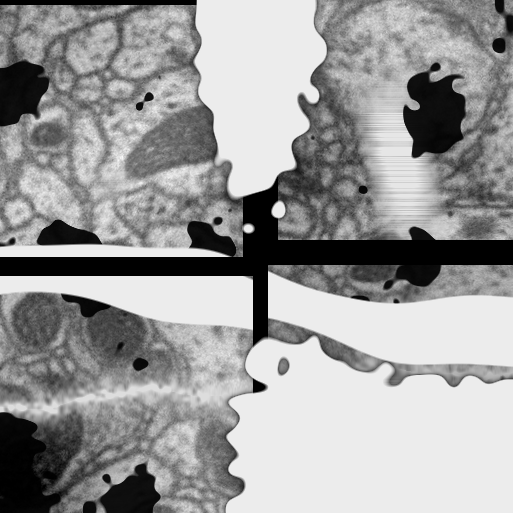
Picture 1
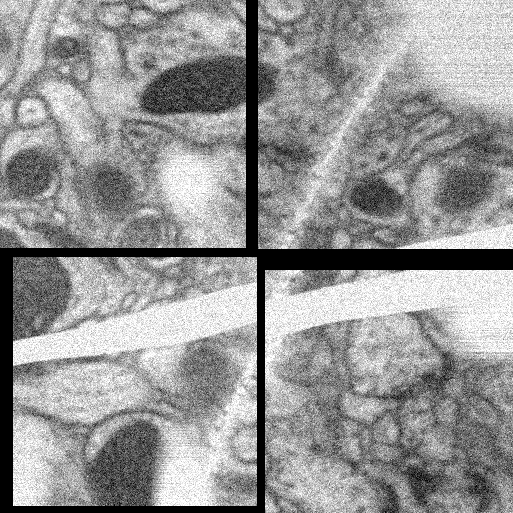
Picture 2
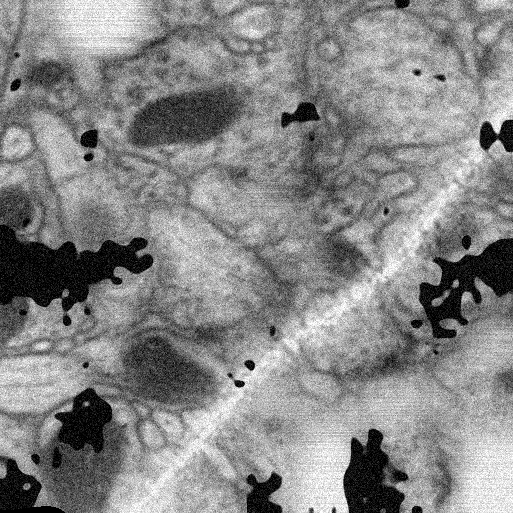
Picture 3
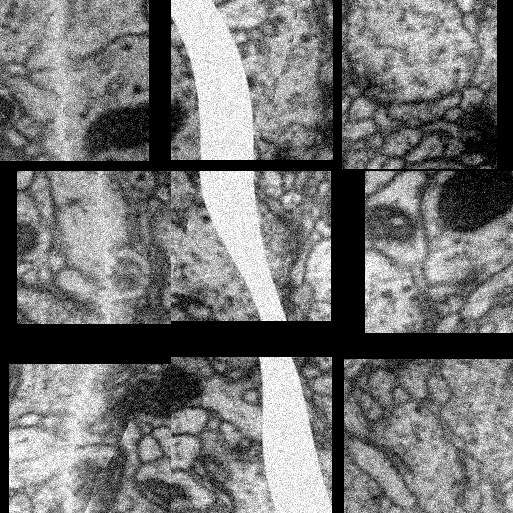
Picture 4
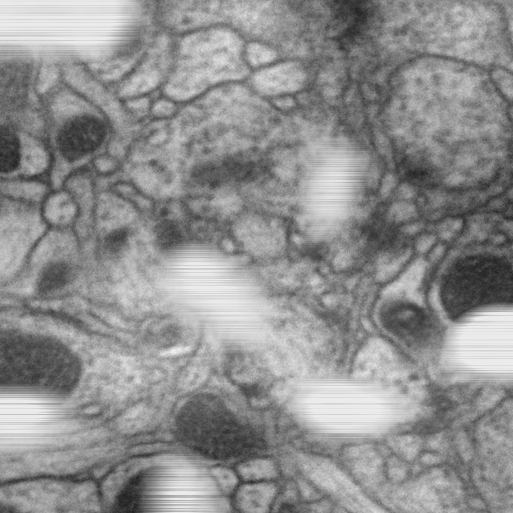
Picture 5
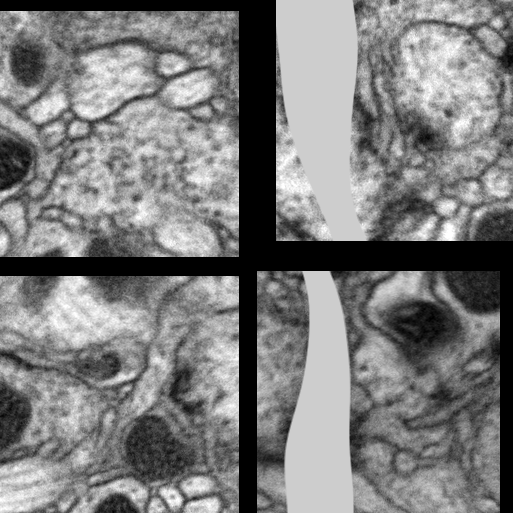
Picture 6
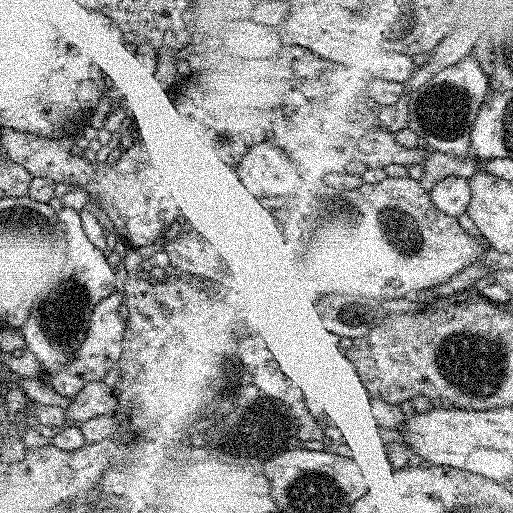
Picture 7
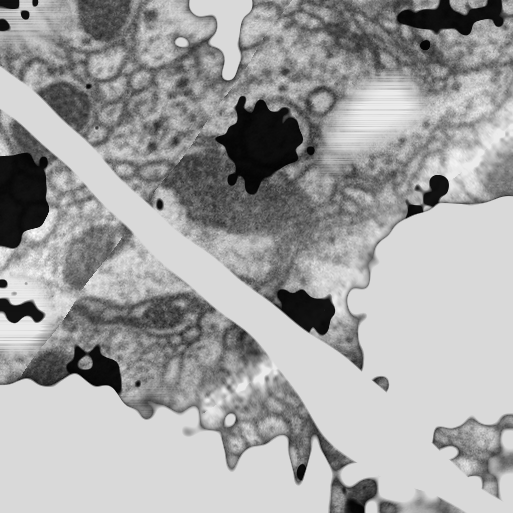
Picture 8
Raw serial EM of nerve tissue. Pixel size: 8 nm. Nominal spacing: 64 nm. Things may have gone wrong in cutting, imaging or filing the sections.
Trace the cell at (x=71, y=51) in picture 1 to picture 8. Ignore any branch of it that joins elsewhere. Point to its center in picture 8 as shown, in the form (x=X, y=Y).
(x=103, y=65)

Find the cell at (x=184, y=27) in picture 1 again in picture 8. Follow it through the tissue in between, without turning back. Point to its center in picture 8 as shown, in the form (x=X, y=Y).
(x=173, y=23)

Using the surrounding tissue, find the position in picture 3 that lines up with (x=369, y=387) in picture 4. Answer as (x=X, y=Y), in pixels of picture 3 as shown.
(x=353, y=384)

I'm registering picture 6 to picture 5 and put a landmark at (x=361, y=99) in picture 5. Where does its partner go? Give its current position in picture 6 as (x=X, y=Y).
(x=371, y=71)

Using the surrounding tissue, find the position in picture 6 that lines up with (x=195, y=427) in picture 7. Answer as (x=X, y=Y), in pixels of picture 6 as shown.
(x=204, y=441)

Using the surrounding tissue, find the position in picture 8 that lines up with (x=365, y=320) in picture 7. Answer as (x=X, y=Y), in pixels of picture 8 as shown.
(x=153, y=321)

